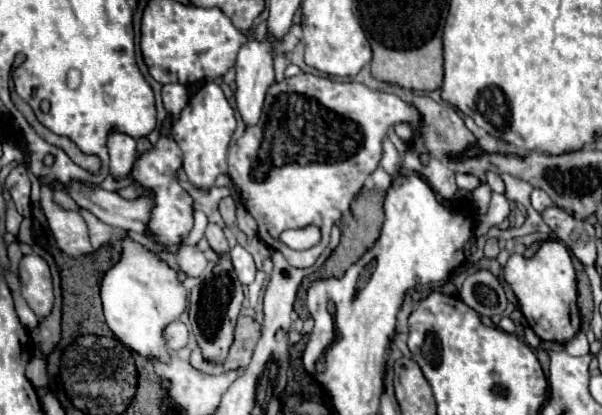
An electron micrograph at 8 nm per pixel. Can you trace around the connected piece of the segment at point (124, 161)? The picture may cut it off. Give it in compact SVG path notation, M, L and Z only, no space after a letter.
M112 131L108 137L108 153L110 153L110 173L114 177L128 175L136 161L136 139L126 133Z

